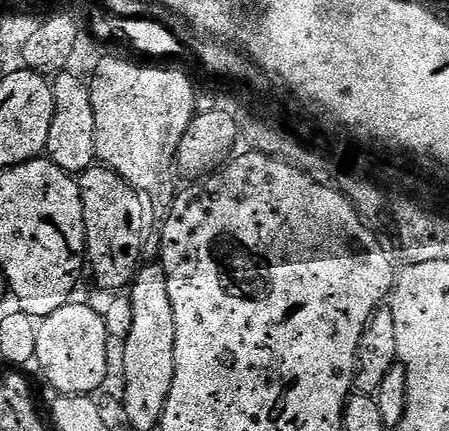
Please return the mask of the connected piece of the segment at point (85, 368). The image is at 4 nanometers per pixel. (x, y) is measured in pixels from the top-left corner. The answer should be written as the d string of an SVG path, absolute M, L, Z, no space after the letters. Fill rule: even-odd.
M67 303L41 318L36 335L36 365L42 368L54 393L68 396L94 395L106 381L110 369L112 339L104 327L101 312L90 305Z

